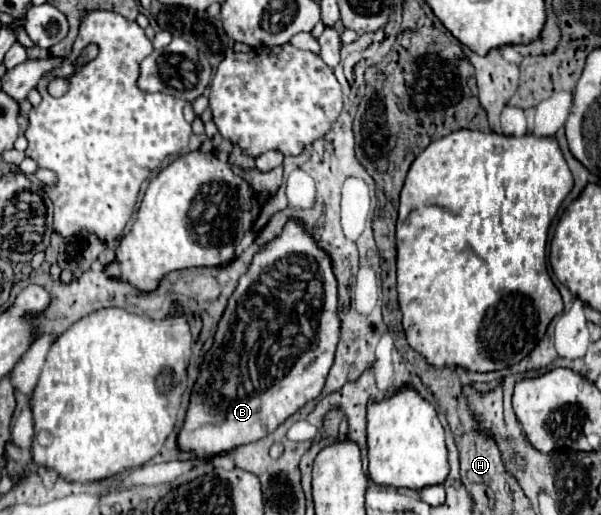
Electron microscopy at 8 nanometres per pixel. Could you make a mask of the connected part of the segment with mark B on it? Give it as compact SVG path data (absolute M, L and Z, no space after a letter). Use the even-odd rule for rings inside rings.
M288 219L288 223L284 225L282 233L276 235L272 241L268 241L264 245L264 251L258 251L252 259L252 263L248 265L248 271L240 277L234 293L228 299L228 307L222 313L222 319L218 323L216 335L214 335L214 343L210 347L210 353L204 357L202 363L202 373L198 377L198 381L192 387L192 395L190 395L190 403L188 403L188 411L184 417L184 425L178 433L178 449L196 455L196 459L212 459L216 455L222 455L224 451L232 451L232 447L240 447L252 441L258 441L266 435L270 435L280 423L284 423L288 417L292 417L298 409L302 409L308 401L316 399L326 383L328 371L334 363L334 353L336 353L336 345L340 341L340 319L338 319L338 283L332 271L332 259L330 255L316 243L314 235L310 235L304 227L304 221L300 219Z

